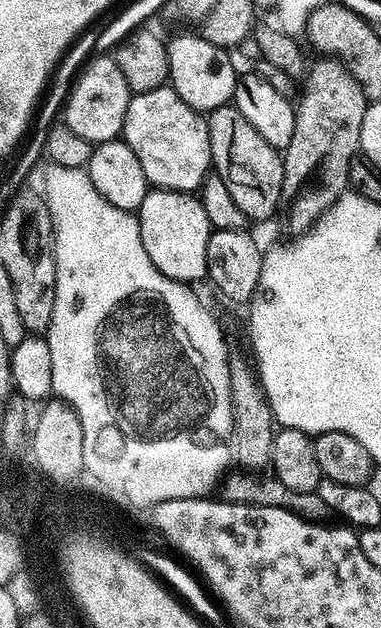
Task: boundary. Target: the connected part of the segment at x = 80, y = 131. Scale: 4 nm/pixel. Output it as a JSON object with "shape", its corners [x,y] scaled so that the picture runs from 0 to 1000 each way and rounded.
{"shape":[[[294,88],[247,89],[189,132],[165,169],[165,197],[186,202],[197,215],[218,215],[218,221],[247,228],[310,223],[328,202],[341,153],[333,126]]]}

